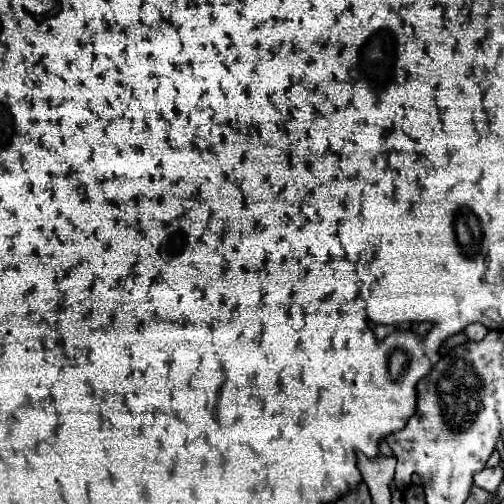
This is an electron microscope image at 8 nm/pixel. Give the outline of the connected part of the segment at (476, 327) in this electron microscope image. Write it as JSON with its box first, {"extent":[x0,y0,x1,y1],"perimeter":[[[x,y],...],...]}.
{"extent":[464,323,488,341],"perimeter":[[[472,323],[472,325],[468,325],[468,327],[464,329],[464,333],[468,335],[468,339],[480,341],[480,339],[488,333],[488,327],[484,327],[484,325],[480,325],[480,323]]]}

